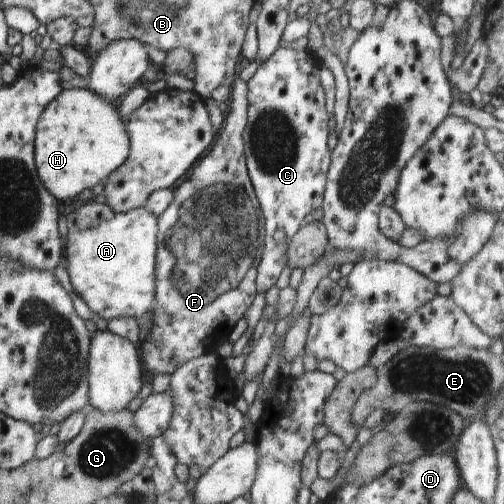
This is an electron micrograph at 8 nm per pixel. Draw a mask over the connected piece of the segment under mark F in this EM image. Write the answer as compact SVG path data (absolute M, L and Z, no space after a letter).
M237 78L231 89L231 98L225 108L224 123L216 139L202 160L198 160L196 164L188 172L186 176L182 176L182 180L178 180L178 184L174 184L173 199L168 206L158 216L157 222L157 244L156 251L156 270L155 270L155 299L152 311L153 328L138 346L140 350L141 362L146 364L146 370L152 374L172 374L179 366L185 362L207 353L212 350L216 342L228 340L229 334L232 332L232 326L235 325L245 312L250 308L254 295L257 293L255 278L257 277L258 263L260 262L260 254L262 252L263 238L265 234L264 219L260 205L255 195L254 187L247 173L247 162L244 154L243 132L247 125L247 82Z

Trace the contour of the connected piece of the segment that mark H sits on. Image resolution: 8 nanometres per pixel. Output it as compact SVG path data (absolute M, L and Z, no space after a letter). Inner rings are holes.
M89 88L62 89L42 111L36 126L33 143L37 173L46 190L57 200L76 198L86 188L94 188L100 181L104 182L112 171L124 164L129 155L129 136L118 108Z

